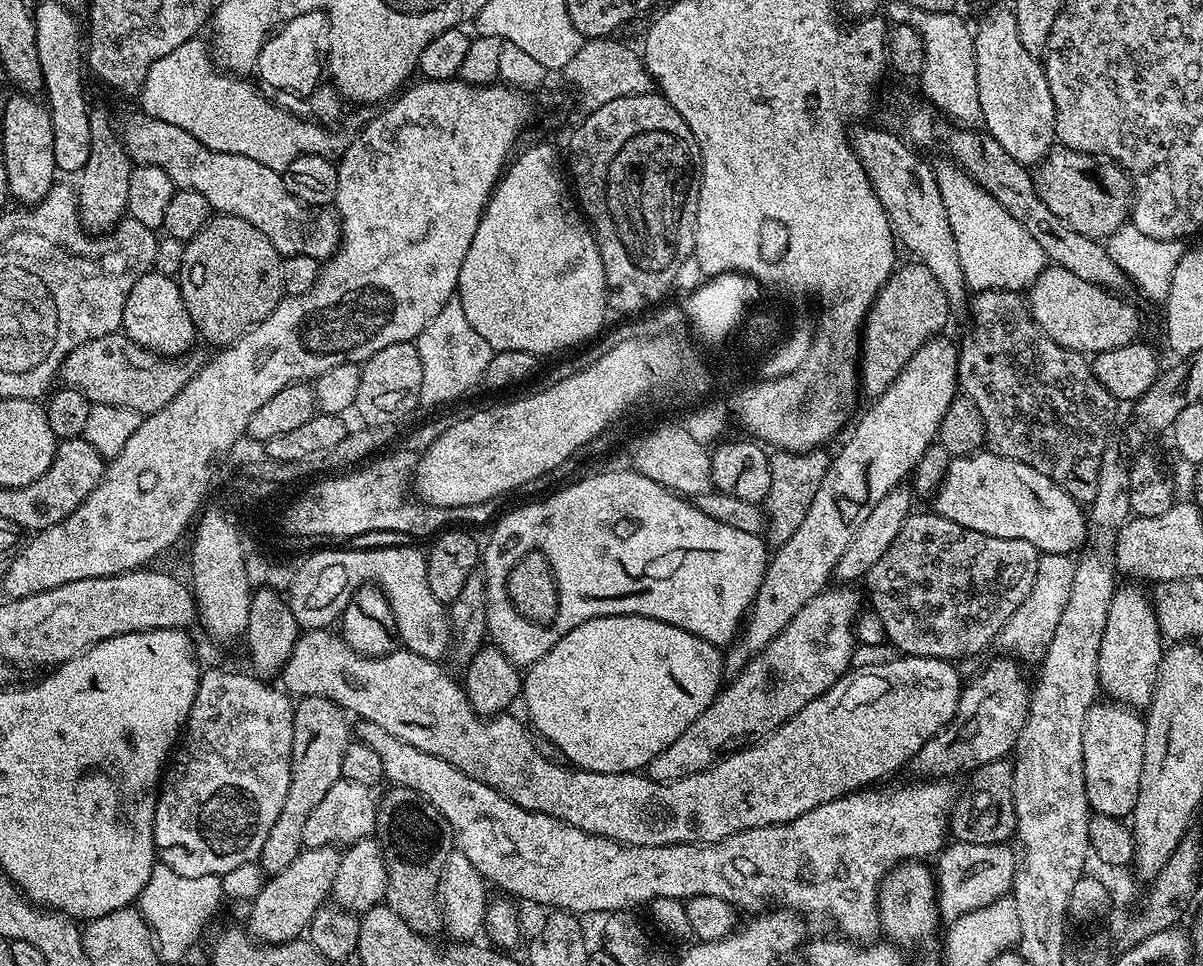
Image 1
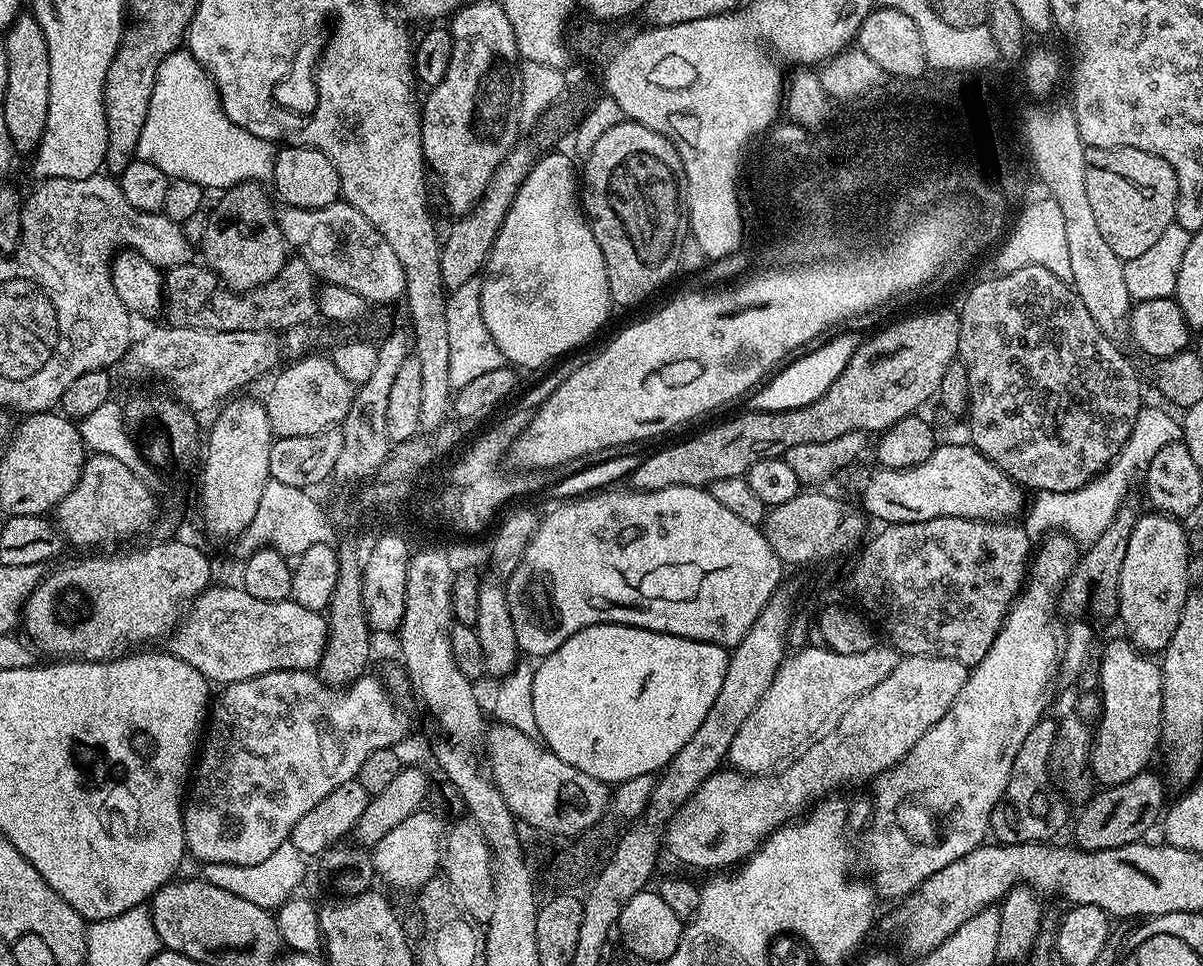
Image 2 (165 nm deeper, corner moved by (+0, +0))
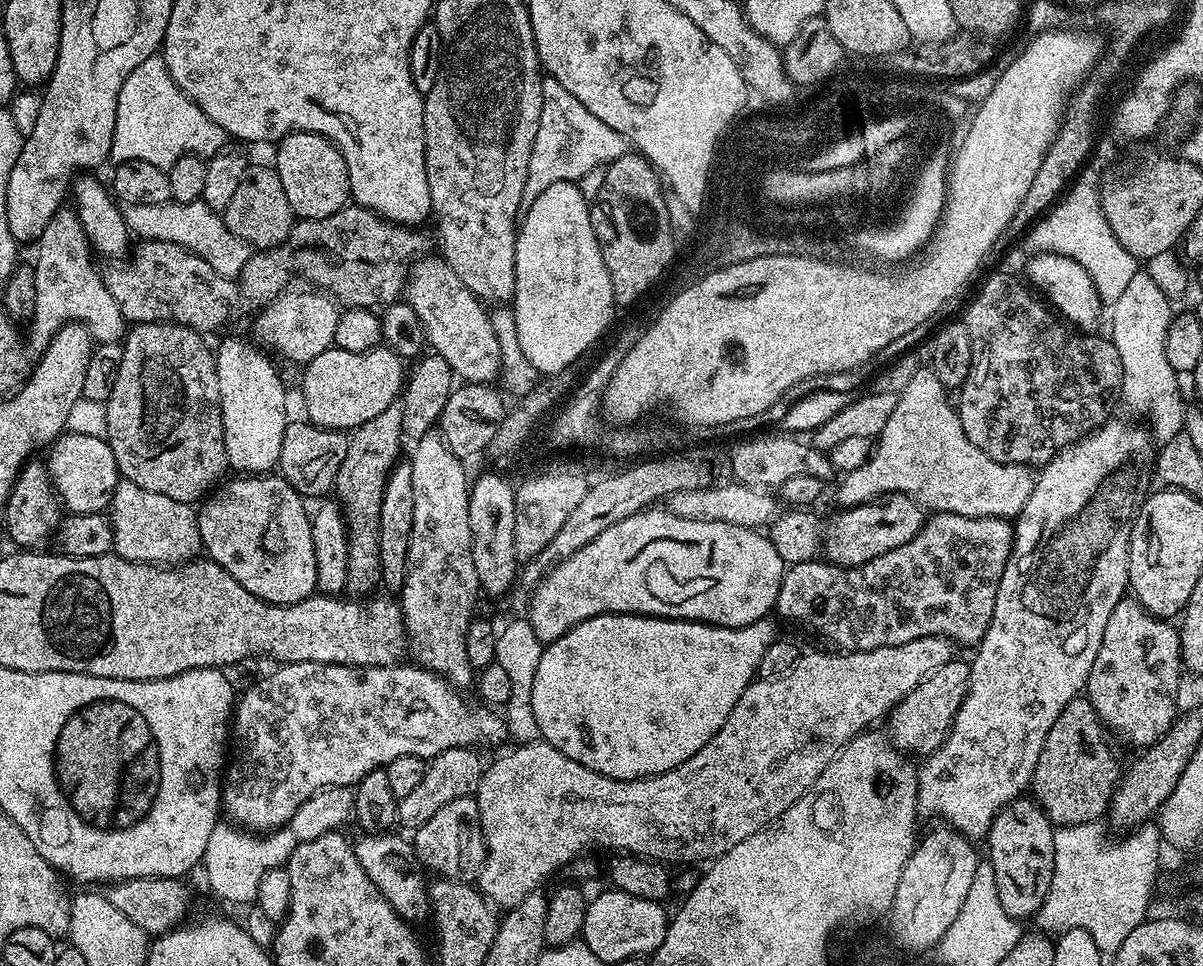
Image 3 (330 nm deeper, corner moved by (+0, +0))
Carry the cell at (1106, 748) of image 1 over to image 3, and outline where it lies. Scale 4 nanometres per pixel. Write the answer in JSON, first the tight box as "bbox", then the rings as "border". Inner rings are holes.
{"bbox":[1086,598,1182,750],"border":[[[1125,598],[1118,602],[1118,606],[1114,606],[1114,610],[1110,613],[1110,619],[1106,622],[1106,634],[1102,634],[1102,646],[1098,646],[1098,658],[1094,658],[1094,666],[1090,666],[1090,674],[1088,675],[1088,682],[1086,685],[1086,695],[1088,700],[1094,706],[1094,710],[1098,714],[1098,718],[1102,721],[1105,729],[1117,741],[1121,740],[1124,744],[1129,744],[1132,748],[1140,748],[1136,750],[1147,750],[1153,744],[1159,742],[1167,732],[1172,728],[1172,723],[1178,718],[1178,709],[1176,703],[1178,702],[1178,688],[1182,677],[1182,661],[1180,658],[1180,634],[1175,627],[1172,628],[1167,619],[1151,616],[1147,610],[1142,607],[1135,598]]]}

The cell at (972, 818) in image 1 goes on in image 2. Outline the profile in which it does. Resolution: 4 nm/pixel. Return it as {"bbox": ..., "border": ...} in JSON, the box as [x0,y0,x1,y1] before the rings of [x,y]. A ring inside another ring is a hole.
{"bbox":[990,718,1070,843],"border":[[[1045,718],[1037,722],[1030,734],[1026,734],[1026,742],[1022,742],[1022,750],[1018,750],[1018,758],[1014,758],[1010,782],[1006,786],[1004,796],[998,806],[994,806],[990,832],[999,843],[1048,842],[1053,839],[1051,836],[1058,835],[1067,824],[1069,827],[1070,816],[1068,820],[1065,793],[1058,787],[1050,767],[1057,727],[1055,719],[1052,721],[1051,718]]]}

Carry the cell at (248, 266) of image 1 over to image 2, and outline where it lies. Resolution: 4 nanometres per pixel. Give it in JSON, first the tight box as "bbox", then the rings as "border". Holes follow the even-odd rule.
{"bbox":[203,182,286,290],"border":[[[249,182],[227,189],[208,216],[203,259],[232,290],[255,290],[277,276],[286,263],[286,241],[280,233],[278,212],[272,209],[273,197],[260,188],[259,183]]]}

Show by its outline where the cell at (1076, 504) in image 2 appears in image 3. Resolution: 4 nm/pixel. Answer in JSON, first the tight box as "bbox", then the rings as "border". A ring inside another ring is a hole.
{"bbox":[1110,270,1186,442],"border":[[[1138,270],[1134,278],[1130,278],[1126,291],[1118,297],[1118,302],[1110,306],[1110,312],[1112,312],[1110,339],[1112,345],[1118,350],[1118,358],[1124,367],[1118,393],[1119,399],[1124,399],[1124,404],[1130,411],[1137,412],[1140,416],[1148,416],[1149,425],[1147,424],[1147,427],[1151,435],[1160,442],[1174,438],[1178,433],[1184,431],[1186,409],[1186,402],[1180,397],[1180,388],[1176,385],[1178,373],[1170,366],[1170,362],[1166,362],[1166,330],[1170,330],[1170,322],[1174,315],[1172,304],[1170,297],[1162,294],[1162,290],[1158,290],[1154,278],[1150,278],[1147,271]]]}

